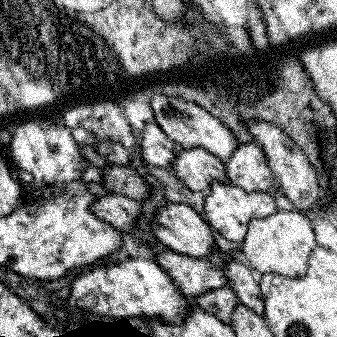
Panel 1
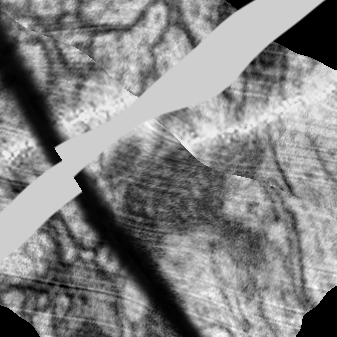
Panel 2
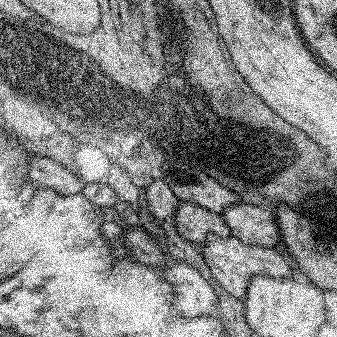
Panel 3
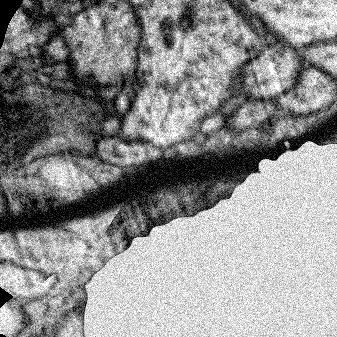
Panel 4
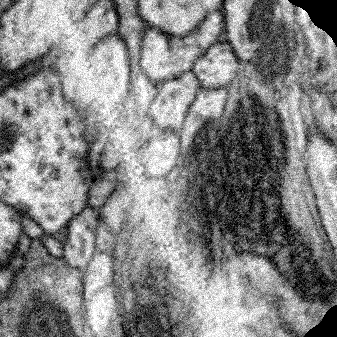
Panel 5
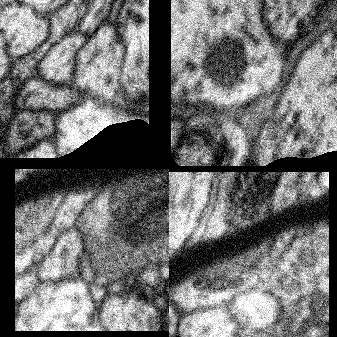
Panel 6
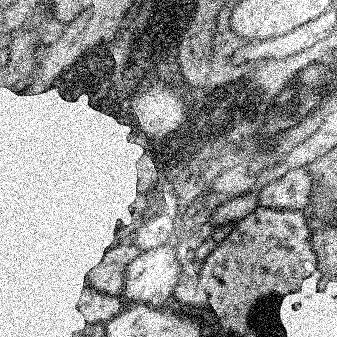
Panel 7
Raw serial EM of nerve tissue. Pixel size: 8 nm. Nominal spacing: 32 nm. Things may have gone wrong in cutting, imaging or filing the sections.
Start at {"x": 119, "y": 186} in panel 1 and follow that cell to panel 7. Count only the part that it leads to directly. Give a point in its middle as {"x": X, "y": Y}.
{"x": 159, "y": 228}

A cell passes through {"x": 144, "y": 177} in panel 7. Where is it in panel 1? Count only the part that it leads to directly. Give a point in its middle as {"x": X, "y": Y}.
{"x": 158, "y": 150}

